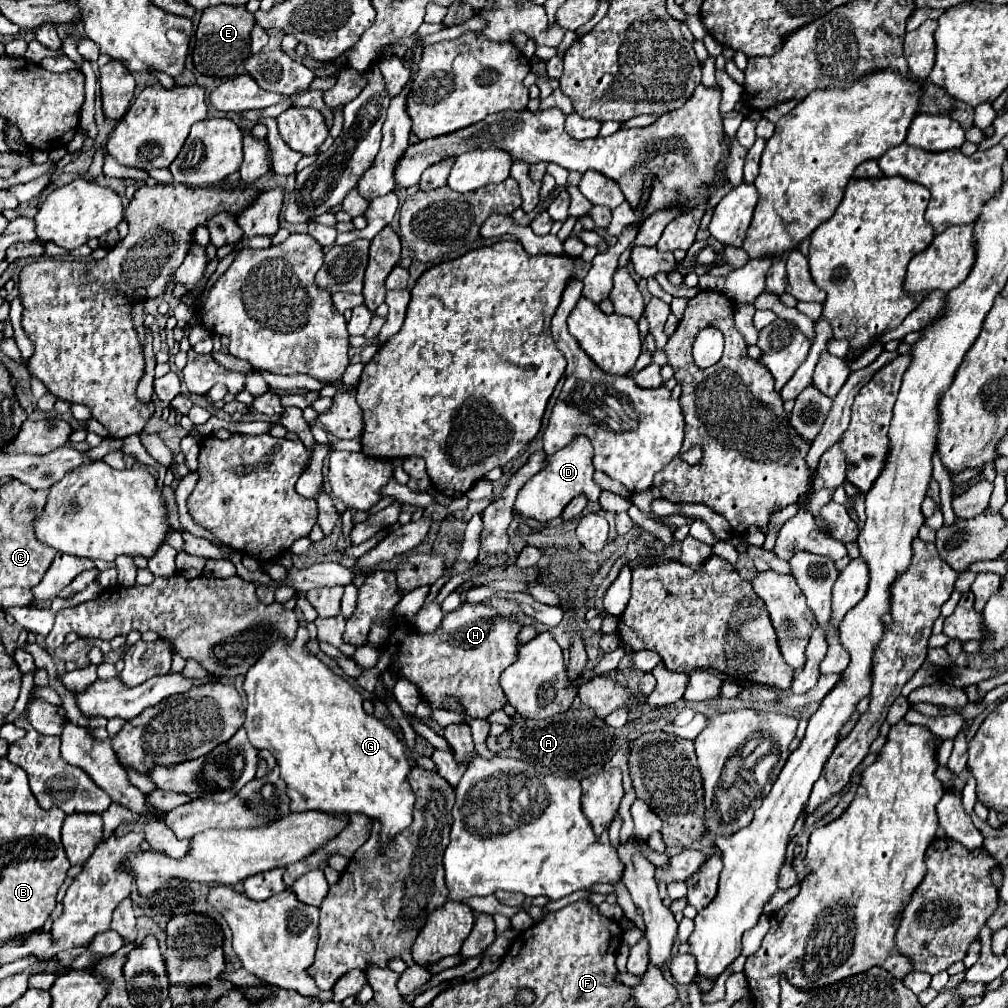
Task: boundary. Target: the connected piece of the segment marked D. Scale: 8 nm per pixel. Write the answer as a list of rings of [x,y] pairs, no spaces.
[[[578,439],[578,443],[572,443],[570,447],[564,447],[562,451],[554,453],[548,461],[548,467],[544,467],[538,475],[534,475],[534,479],[530,479],[530,483],[526,483],[526,487],[522,487],[516,497],[514,511],[524,519],[546,523],[558,517],[564,507],[582,493],[588,495],[590,501],[598,501],[602,489],[592,481],[592,475],[594,467],[590,463],[590,443],[586,443],[586,439]]]

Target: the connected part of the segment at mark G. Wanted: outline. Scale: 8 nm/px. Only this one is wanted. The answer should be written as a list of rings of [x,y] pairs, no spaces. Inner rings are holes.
[[[300,627],[296,631],[296,639],[292,645],[288,645],[284,639],[280,639],[272,649],[268,649],[264,653],[264,657],[250,667],[250,671],[246,673],[246,681],[244,681],[244,691],[246,691],[246,721],[244,721],[244,729],[248,731],[248,739],[256,749],[268,749],[274,757],[276,763],[280,767],[280,777],[286,783],[286,793],[290,799],[290,811],[324,811],[324,813],[334,813],[334,815],[350,815],[350,813],[364,813],[368,819],[372,821],[380,821],[380,843],[390,843],[400,831],[404,831],[410,823],[412,823],[412,809],[416,803],[416,795],[410,789],[408,783],[408,775],[412,771],[408,757],[406,757],[406,749],[404,743],[398,739],[398,735],[388,729],[382,721],[378,721],[374,715],[366,715],[366,711],[362,709],[362,697],[360,693],[350,687],[342,677],[334,675],[320,659],[316,659],[314,655],[310,655],[306,651],[306,643],[308,643],[308,631],[306,627]]]

